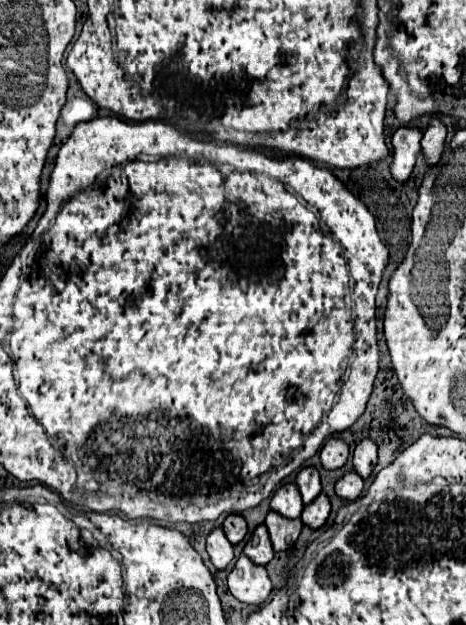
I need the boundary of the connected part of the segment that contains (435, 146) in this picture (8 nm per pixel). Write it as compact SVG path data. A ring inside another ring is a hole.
M434 114L432 120L430 120L430 124L428 124L428 128L426 128L426 132L424 132L424 138L422 138L422 154L426 156L426 162L430 166L434 166L434 164L440 162L444 140L446 140L446 126Z

